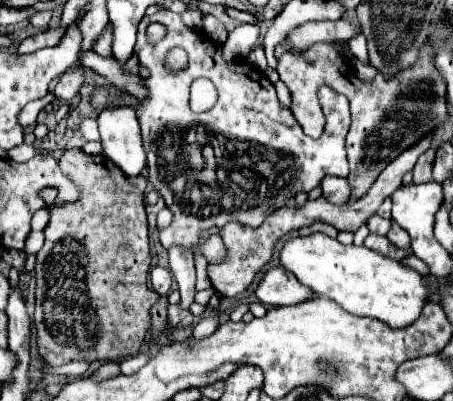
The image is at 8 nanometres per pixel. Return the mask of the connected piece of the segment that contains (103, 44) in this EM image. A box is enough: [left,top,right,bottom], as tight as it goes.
[95,25,113,57]

